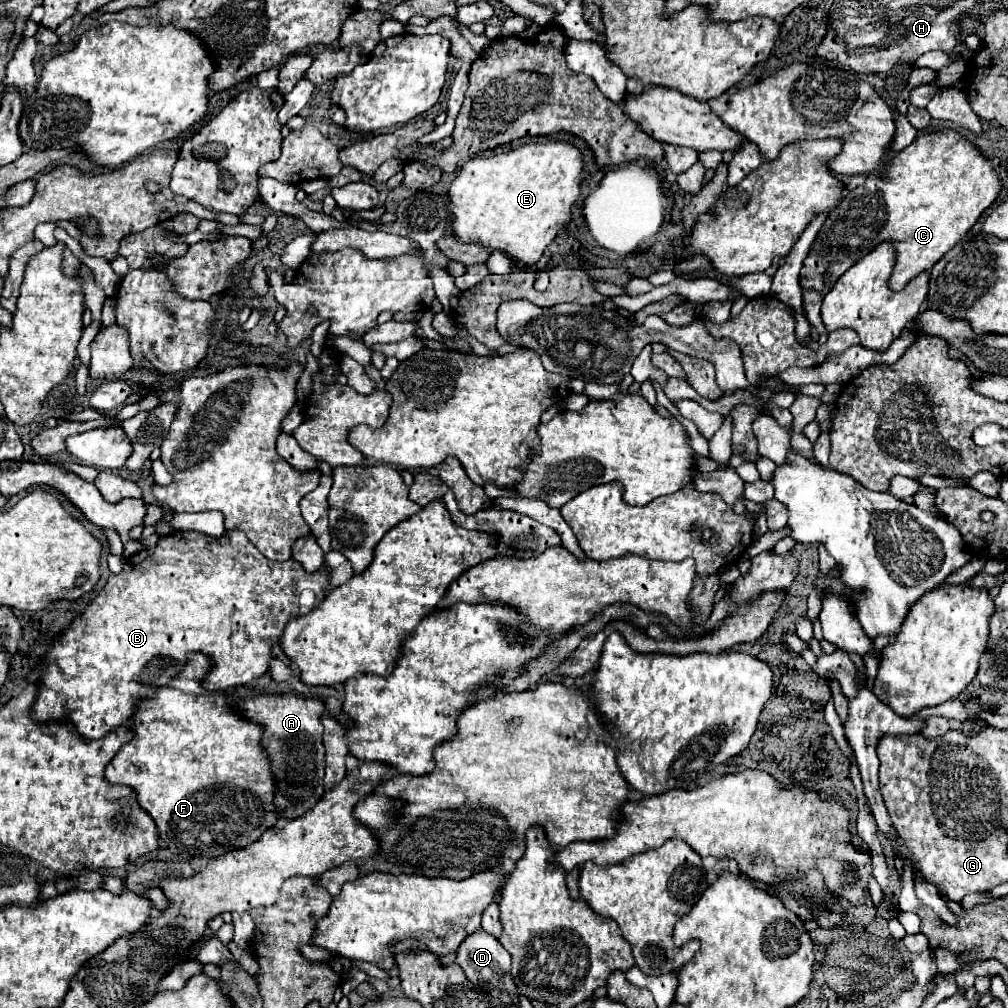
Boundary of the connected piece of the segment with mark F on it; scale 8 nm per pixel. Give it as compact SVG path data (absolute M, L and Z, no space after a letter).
M188 655L188 663L178 679L136 707L132 725L136 737L116 753L106 769L106 779L110 783L136 789L140 807L154 817L160 839L166 843L170 853L190 863L196 859L210 861L228 851L242 849L260 839L260 835L278 821L274 805L276 781L266 749L262 747L264 727L240 715L234 707L236 701L226 695L226 691L208 691L204 687L204 677L210 669L212 659L208 655Z

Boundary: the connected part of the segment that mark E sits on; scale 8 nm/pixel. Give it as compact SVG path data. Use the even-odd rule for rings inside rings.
M554 139L466 161L448 191L456 237L464 243L478 241L488 249L500 249L534 265L558 229L570 223L570 209L580 197L582 167L582 151L568 141Z

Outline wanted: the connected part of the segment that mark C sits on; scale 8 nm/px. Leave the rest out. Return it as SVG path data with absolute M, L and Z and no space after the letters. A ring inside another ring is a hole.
M940 129L930 133L920 133L912 145L898 151L888 163L886 179L876 175L868 175L862 185L848 191L842 203L826 217L818 239L814 241L810 255L804 259L804 267L800 271L802 287L816 287L824 291L828 283L824 283L824 273L830 271L836 281L846 269L850 269L860 257L864 257L872 247L880 241L892 241L896 247L896 267L892 273L892 289L902 289L916 273L930 271L934 263L940 261L978 221L978 217L996 201L1002 191L1002 179L990 163L990 159L982 153L980 147L970 143L964 135L954 129Z

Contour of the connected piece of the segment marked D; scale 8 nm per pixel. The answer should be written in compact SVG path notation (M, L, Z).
M482 929L474 931L462 941L456 963L476 985L494 985L502 991L508 991L510 995L518 993L518 987L512 983L510 975L512 957L496 937Z

